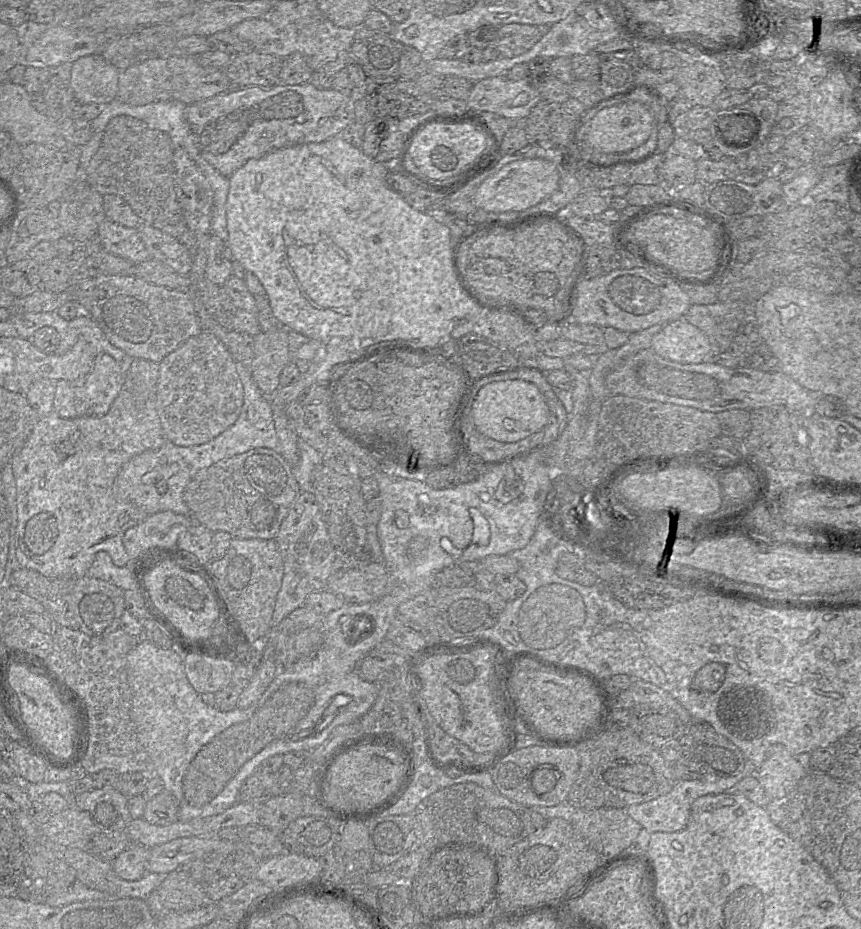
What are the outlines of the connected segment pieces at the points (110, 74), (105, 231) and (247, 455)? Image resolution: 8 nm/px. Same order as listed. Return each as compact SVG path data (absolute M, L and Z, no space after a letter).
M88 55L71 64L69 83L75 98L103 106L117 97L120 71L101 55Z
M106 218L98 228L102 247L117 256L139 264L151 259L138 228L130 228Z
M254 448L198 471L187 484L183 499L192 521L212 532L228 532L238 539L275 539L300 492L293 468L277 450Z

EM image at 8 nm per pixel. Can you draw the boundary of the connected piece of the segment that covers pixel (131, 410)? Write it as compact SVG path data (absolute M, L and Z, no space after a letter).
M134 359L124 375L122 389L110 407L101 417L79 417L74 419L61 418L55 411L39 418L31 434L20 450L10 461L16 485L16 558L20 567L35 570L47 577L79 578L86 575L92 565L95 555L99 551L109 554L114 565L118 567L129 564L129 556L123 545L123 536L127 529L141 523L148 515L132 503L119 502L113 495L113 483L122 466L136 455L162 447L167 439L163 433L160 417L157 411L157 382L159 378L159 363L146 359Z

